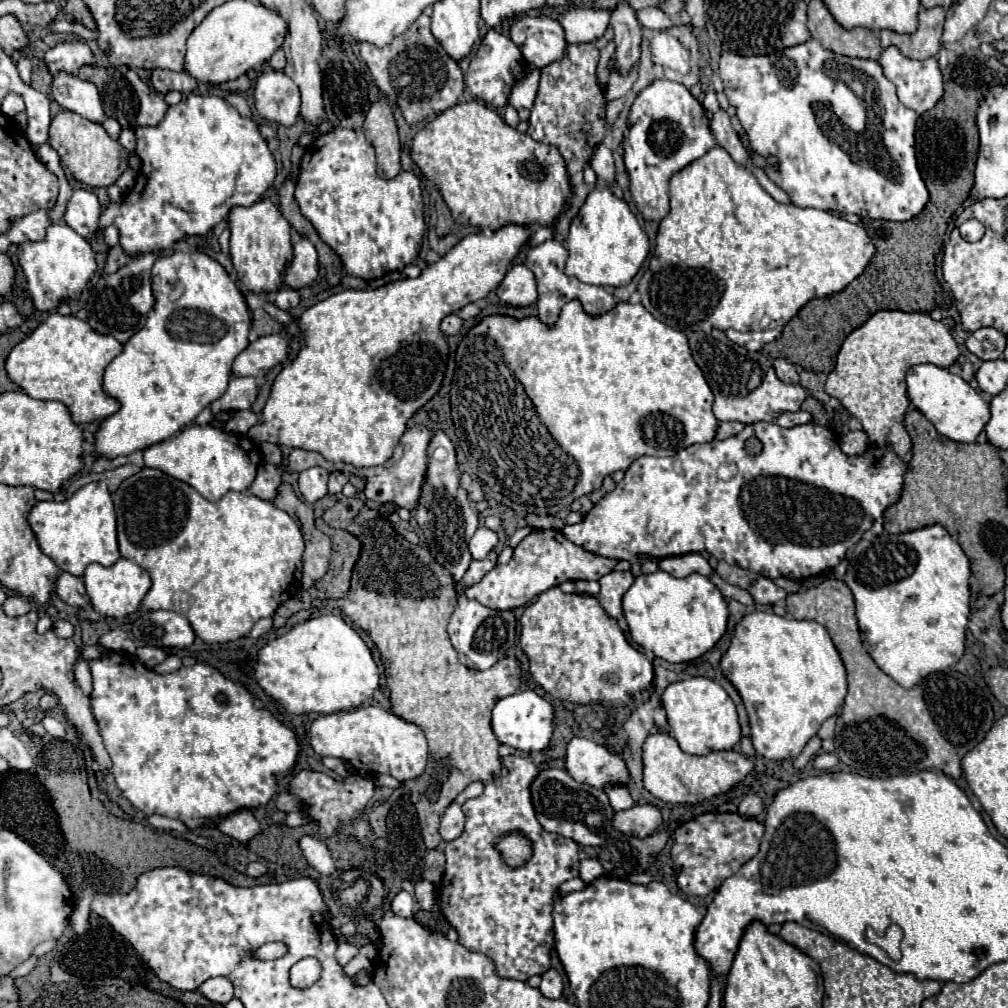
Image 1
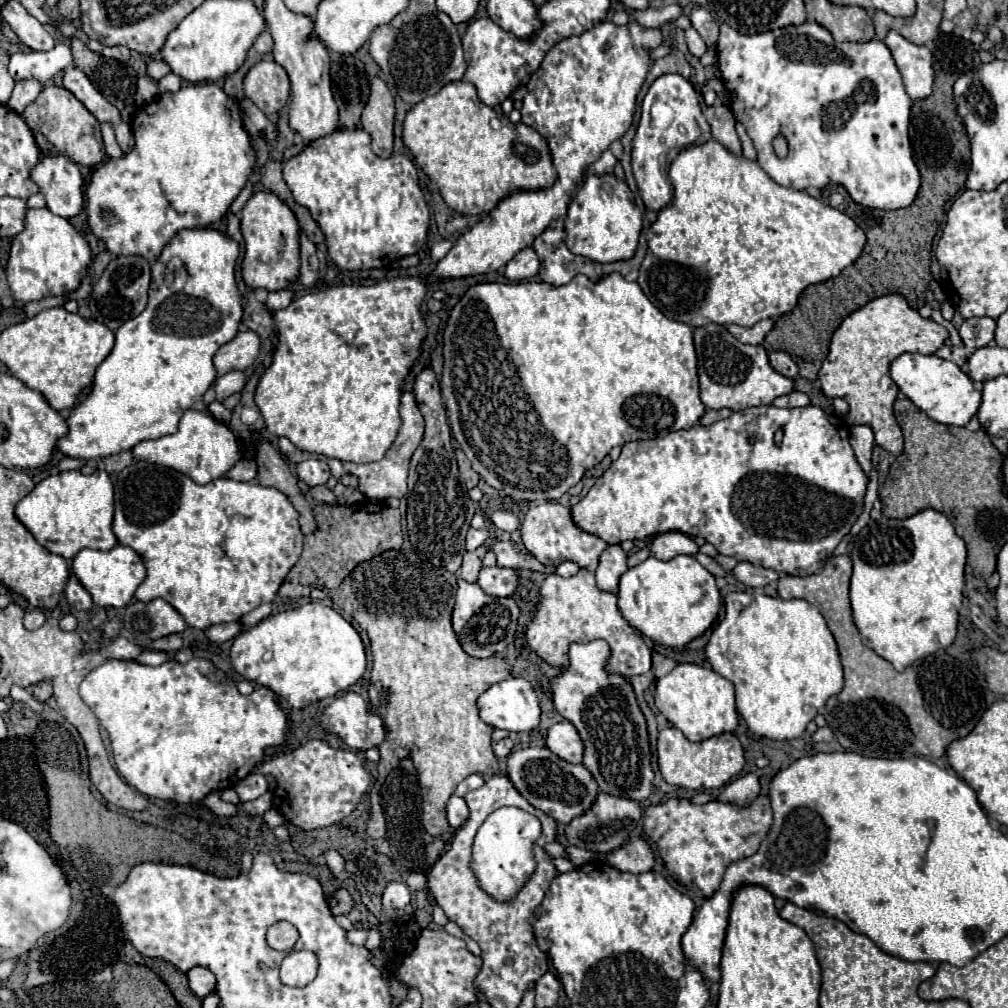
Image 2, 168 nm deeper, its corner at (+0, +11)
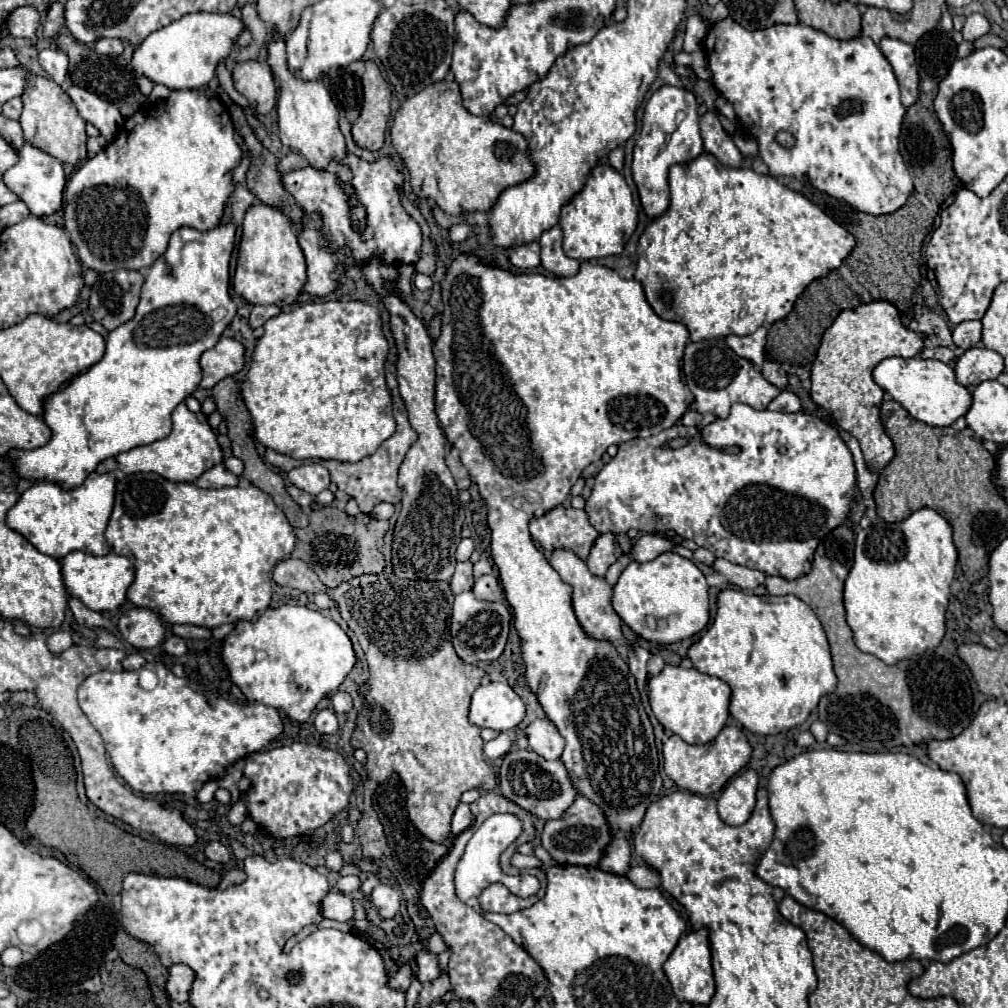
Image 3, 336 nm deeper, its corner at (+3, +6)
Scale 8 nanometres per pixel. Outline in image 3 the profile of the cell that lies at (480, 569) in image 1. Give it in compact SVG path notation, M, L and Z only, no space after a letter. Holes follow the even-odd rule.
M463 561L463 563L457 563L455 567L455 573L451 577L451 591L453 595L457 593L463 593L463 591L469 591L473 587L473 573L471 573L471 561Z

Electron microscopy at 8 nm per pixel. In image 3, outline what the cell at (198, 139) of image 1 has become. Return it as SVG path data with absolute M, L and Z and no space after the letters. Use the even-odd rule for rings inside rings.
M171 91L169 99L165 99L163 103L157 103L157 105L149 105L149 107L143 107L141 111L137 111L133 117L125 119L125 125L123 129L117 133L115 141L111 141L101 153L89 157L67 181L65 185L65 195L63 195L63 227L71 239L71 243L75 243L75 249L77 249L77 255L81 259L81 263L97 273L107 273L107 271L115 271L115 269L131 269L131 271L143 271L147 267L153 265L153 261L157 257L161 257L167 249L167 241L171 237L173 231L177 231L179 227L193 227L197 231L209 231L213 229L221 215L223 215L223 207L225 207L225 201L227 197L231 195L233 191L233 183L231 183L231 175L233 175L233 169L241 163L241 149L235 141L235 129L233 129L233 123L231 123L231 117L227 113L227 107L215 99L215 97L209 97L201 91Z

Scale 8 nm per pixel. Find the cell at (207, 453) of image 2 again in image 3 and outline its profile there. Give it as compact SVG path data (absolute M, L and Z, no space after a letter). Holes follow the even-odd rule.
M179 403L177 409L173 411L173 431L169 437L153 441L149 445L133 447L125 453L119 453L115 459L117 459L119 469L127 475L129 473L159 473L161 477L165 477L169 481L191 483L207 469L221 463L221 457L223 457L221 447L217 443L213 429L207 423L201 423L197 419L197 415L187 409L185 403Z

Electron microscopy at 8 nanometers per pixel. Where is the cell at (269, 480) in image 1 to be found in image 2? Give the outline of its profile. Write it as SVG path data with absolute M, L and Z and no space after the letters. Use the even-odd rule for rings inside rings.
M240 460L230 472L228 472L228 478L232 480L242 480L242 482L250 482L250 480L256 480L256 460Z

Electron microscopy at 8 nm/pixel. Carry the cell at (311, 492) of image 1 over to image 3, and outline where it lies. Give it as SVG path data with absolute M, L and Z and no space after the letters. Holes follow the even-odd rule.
M319 463L301 465L301 467L293 469L293 471L289 471L287 479L295 487L299 487L299 489L311 493L311 495L317 495L317 493L321 493L323 489L329 487L329 471Z

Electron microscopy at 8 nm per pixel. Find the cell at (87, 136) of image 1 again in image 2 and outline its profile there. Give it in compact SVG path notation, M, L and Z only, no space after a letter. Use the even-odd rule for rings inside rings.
M46 86L40 96L32 104L28 104L28 108L24 108L22 118L34 132L44 134L64 156L68 156L76 164L92 168L106 158L100 122L96 120L96 116L92 116L92 112L86 110L80 100L76 100L72 92L62 86Z

